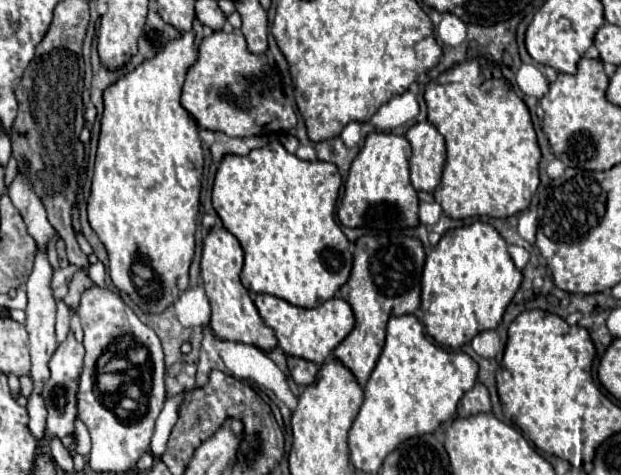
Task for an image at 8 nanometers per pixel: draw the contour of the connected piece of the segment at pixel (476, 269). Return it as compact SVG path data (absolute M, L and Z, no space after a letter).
M473 222L465 228L443 234L437 246L427 254L421 276L421 312L427 334L441 346L461 348L479 332L499 326L505 308L521 284L521 272L515 268L501 234L485 222Z

